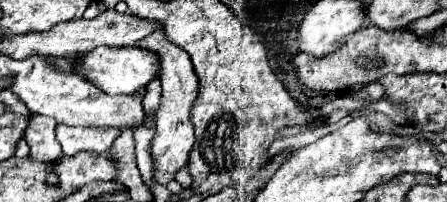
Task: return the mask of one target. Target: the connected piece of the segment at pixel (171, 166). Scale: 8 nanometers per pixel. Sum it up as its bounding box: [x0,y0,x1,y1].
[136,30,198,184]

